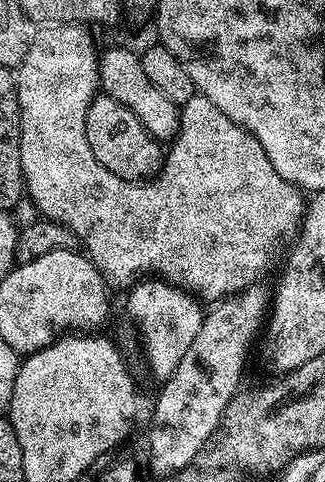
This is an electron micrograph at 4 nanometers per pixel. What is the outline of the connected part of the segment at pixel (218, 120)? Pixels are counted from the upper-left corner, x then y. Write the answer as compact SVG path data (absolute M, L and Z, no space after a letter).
M57 24L43 26L32 35L29 54L25 54L22 64L17 69L17 87L19 90L19 125L21 126L21 170L26 195L31 196L33 203L39 207L38 215L48 220L57 220L60 224L69 226L77 234L87 259L95 264L95 269L103 276L108 285L124 284L130 286L144 274L156 274L158 277L178 284L189 292L196 294L202 301L219 302L230 298L250 288L252 284L260 283L263 275L271 268L275 260L275 251L279 243L294 245L300 235L305 217L305 196L300 189L291 184L277 170L273 170L273 162L265 158L265 150L261 150L261 142L249 130L237 126L209 98L194 94L187 102L181 105L179 114L179 130L170 141L165 152L162 167L154 176L145 180L126 180L117 178L117 174L109 174L97 158L93 158L93 150L89 150L89 138L85 138L85 114L87 105L97 94L99 88L99 74L94 63L79 64L79 48L87 48L91 44L91 36L86 27L77 24Z

